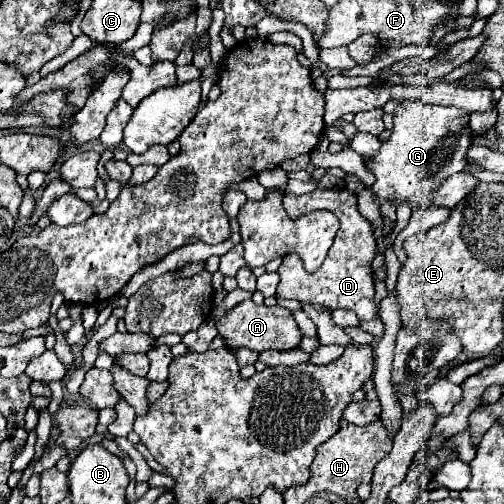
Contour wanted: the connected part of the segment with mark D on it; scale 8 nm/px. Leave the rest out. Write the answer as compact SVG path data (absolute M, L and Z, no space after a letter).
M332 188L332 190L314 190L310 194L284 194L284 208L288 212L290 218L298 218L306 212L312 212L312 210L328 210L332 214L336 214L336 218L340 220L340 230L334 238L334 246L330 248L326 260L322 262L322 266L314 272L314 274L308 274L302 266L302 260L300 256L292 254L292 256L286 256L282 260L282 266L278 268L278 274L280 274L280 284L278 284L278 296L282 298L294 298L294 300L300 300L300 302L310 302L310 304L320 304L320 306L326 306L328 310L336 310L336 308L346 308L346 310L354 310L358 314L360 320L374 320L376 314L378 314L378 304L374 300L374 278L372 278L372 260L376 256L376 236L374 236L374 226L358 212L358 202L356 202L356 194L348 192L346 188Z

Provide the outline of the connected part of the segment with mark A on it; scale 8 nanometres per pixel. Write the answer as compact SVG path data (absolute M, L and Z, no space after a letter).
M246 300L242 304L238 304L230 314L226 314L224 318L220 318L216 322L218 334L224 338L226 346L230 350L236 350L240 346L246 346L254 352L264 352L264 350L294 350L298 348L300 340L302 340L302 332L296 324L296 320L292 318L292 312L282 308L282 306L258 306L252 300Z

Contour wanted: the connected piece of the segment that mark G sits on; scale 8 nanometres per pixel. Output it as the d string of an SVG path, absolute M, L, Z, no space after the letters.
M404 100L394 110L392 136L374 160L368 162L368 170L376 176L372 190L378 202L394 200L396 204L410 200L412 208L420 208L428 202L430 192L438 188L448 176L466 168L466 150L470 146L470 132L466 130L470 112L456 110L452 106L436 106L424 100Z

